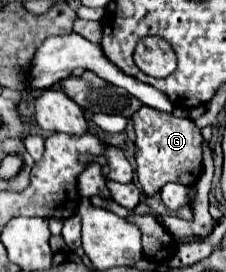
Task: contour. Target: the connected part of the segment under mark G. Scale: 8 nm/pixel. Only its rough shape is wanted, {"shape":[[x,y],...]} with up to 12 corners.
{"shape":[[143,106],[133,118],[145,194],[195,184],[201,130]]}

